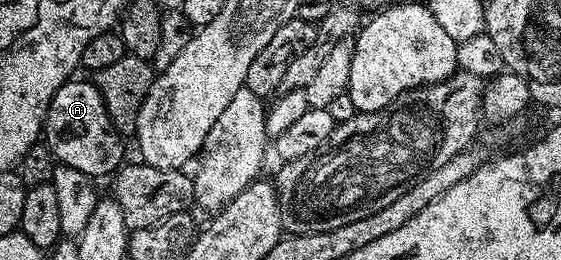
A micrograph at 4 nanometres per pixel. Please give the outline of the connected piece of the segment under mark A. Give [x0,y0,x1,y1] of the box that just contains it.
[42,77,125,177]

